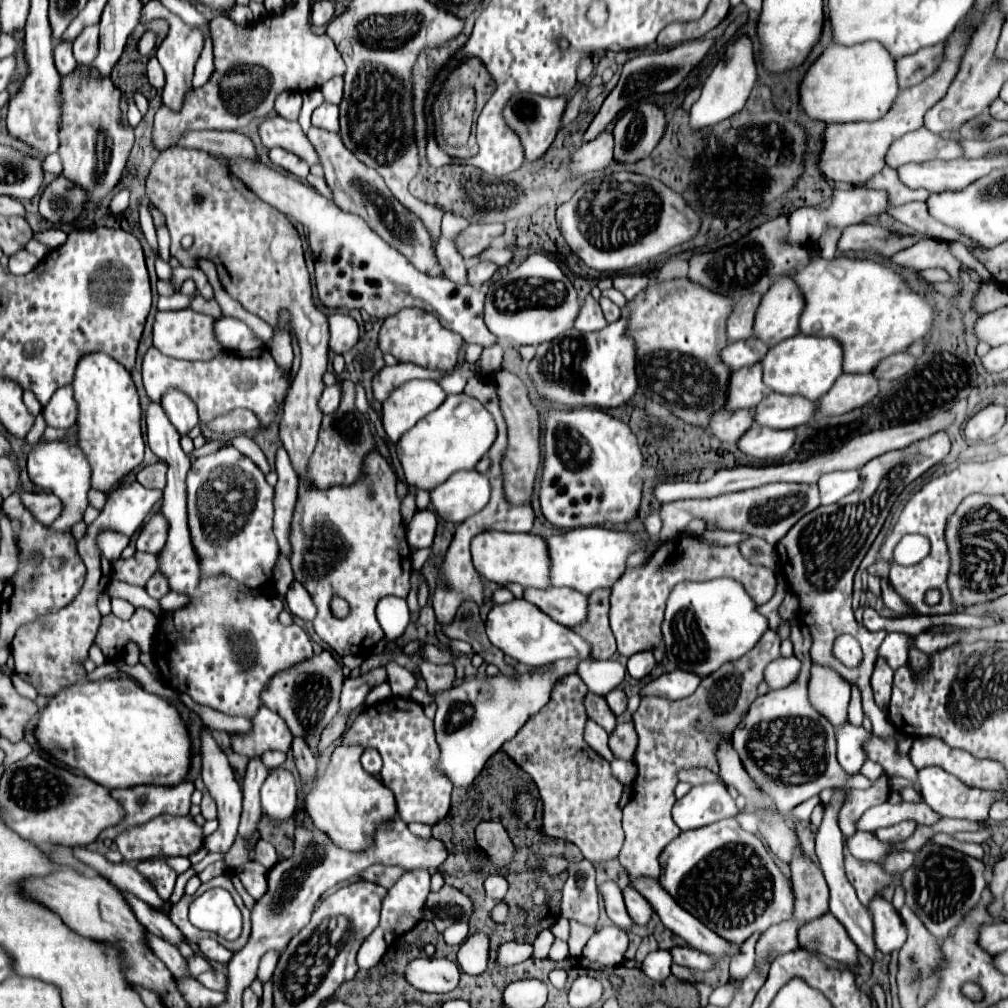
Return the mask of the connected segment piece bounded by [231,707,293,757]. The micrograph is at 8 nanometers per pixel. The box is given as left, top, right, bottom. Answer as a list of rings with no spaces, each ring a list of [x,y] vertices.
[[[261,707],[253,719],[253,729],[231,737],[231,745],[237,753],[255,757],[255,755],[263,755],[267,749],[289,751],[291,739],[293,735],[287,729],[287,723],[281,721],[279,715],[273,713],[271,709]]]

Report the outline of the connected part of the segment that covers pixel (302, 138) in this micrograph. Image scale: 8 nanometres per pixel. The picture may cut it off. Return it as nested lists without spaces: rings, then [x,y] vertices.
[[[269,115],[259,125],[259,137],[267,149],[287,149],[305,159],[309,165],[319,161],[313,145],[307,141],[307,135],[301,131],[297,121],[287,121],[281,115]]]

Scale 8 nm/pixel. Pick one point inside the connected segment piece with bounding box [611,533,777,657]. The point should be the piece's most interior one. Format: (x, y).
(638, 600)

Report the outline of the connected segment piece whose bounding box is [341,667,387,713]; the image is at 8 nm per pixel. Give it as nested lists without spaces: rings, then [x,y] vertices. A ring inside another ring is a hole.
[[[377,667],[375,671],[369,671],[361,677],[349,677],[343,683],[343,693],[341,693],[341,713],[349,713],[357,709],[359,705],[365,703],[367,693],[375,687],[387,681],[387,671],[385,667]]]

